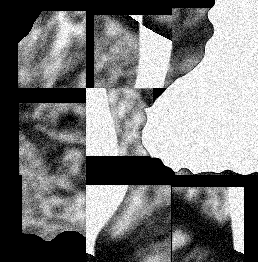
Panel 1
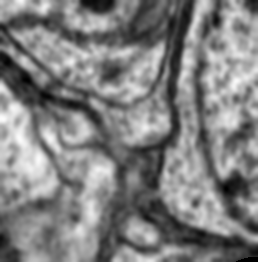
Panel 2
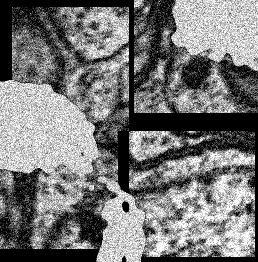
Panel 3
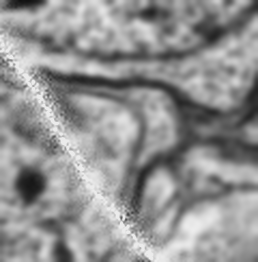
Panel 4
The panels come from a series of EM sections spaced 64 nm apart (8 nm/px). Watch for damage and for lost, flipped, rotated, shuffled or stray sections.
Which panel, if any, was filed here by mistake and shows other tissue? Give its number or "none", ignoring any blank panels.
none

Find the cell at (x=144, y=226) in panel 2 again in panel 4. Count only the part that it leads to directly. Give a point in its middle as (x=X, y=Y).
(x=255, y=131)

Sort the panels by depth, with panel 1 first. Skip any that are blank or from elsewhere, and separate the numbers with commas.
1, 4, 2, 3

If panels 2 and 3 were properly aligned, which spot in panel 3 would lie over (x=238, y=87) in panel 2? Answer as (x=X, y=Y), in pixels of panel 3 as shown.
(x=188, y=221)

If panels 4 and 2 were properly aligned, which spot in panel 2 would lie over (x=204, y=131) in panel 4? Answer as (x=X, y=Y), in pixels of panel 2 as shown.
(x=131, y=175)

